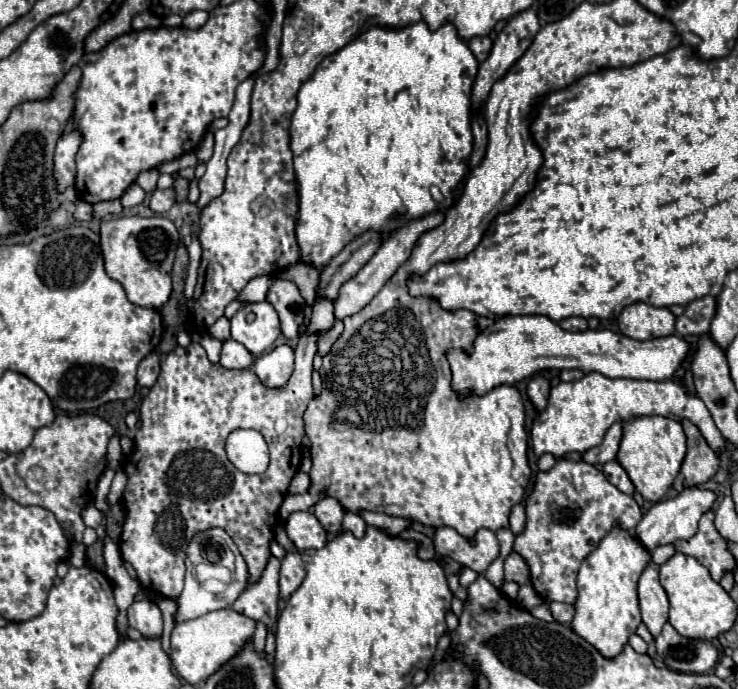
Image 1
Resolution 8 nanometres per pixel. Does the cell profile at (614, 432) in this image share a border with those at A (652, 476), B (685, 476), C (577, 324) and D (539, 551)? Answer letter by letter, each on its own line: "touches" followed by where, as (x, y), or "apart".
A: touches (619, 440)
B: apart
C: apart
D: touches (587, 462)

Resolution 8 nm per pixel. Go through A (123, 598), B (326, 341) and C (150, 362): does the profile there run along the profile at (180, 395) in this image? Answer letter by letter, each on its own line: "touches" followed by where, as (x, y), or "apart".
A: touches (140, 584)
B: touches (324, 335)
C: touches (158, 375)

